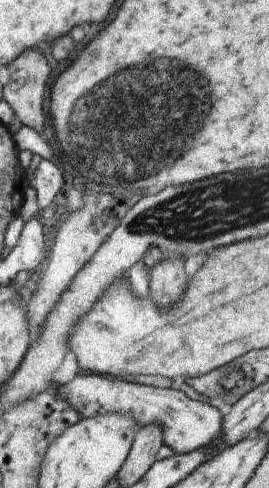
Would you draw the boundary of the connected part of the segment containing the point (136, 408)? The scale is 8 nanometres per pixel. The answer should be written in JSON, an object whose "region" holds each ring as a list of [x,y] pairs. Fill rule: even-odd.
{"region":[[[80,372],[71,382],[61,386],[60,394],[81,412],[82,418],[95,417],[102,413],[131,413],[140,422],[139,428],[150,423],[162,423],[165,443],[176,455],[193,452],[194,449],[211,453],[214,443],[224,434],[223,409],[213,403],[191,401],[183,392],[170,387],[153,387],[123,378],[86,375]]]}

